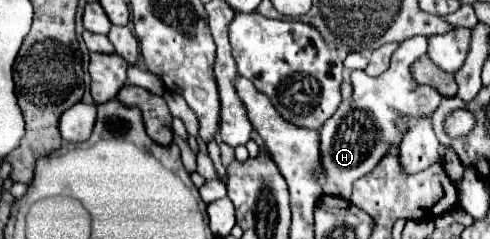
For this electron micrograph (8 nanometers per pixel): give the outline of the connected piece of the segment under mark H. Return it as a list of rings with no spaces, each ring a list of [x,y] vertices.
[[[413,36],[403,40],[391,58],[391,66],[379,78],[371,78],[365,70],[351,72],[353,96],[343,100],[337,108],[335,116],[329,118],[319,130],[319,154],[321,154],[321,172],[317,172],[317,180],[323,188],[323,194],[339,196],[349,200],[351,186],[357,178],[371,172],[381,160],[383,152],[389,150],[393,142],[401,140],[401,132],[395,128],[395,120],[401,116],[421,118],[431,116],[441,102],[441,96],[435,88],[419,84],[411,76],[411,64],[427,54],[427,38]]]

